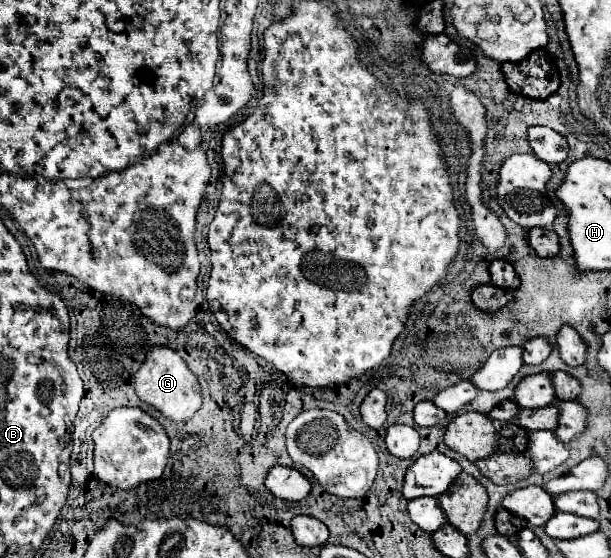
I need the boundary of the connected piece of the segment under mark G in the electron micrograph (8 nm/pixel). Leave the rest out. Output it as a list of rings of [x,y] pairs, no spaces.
[[[155,347],[147,353],[145,363],[135,373],[135,393],[143,403],[149,403],[171,421],[187,421],[201,407],[201,387],[185,361],[169,347]]]

